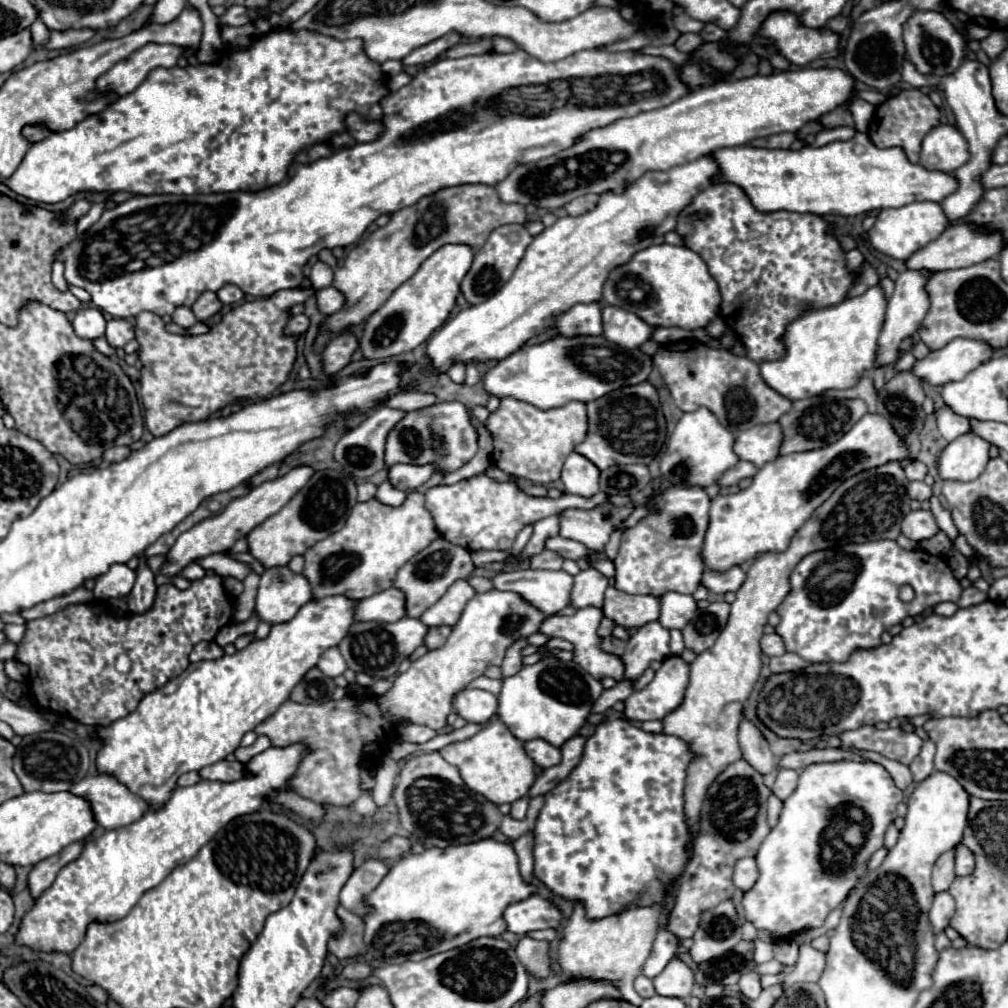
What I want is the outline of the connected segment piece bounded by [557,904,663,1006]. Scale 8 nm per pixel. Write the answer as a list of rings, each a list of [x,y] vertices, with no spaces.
[[[581,904],[575,906],[571,918],[563,928],[563,936],[557,946],[557,964],[565,978],[597,978],[605,982],[613,982],[621,990],[623,1000],[639,1006],[643,998],[635,992],[633,982],[641,974],[645,960],[651,954],[651,944],[655,940],[663,908],[629,908],[621,914],[603,918],[603,920],[587,920]]]

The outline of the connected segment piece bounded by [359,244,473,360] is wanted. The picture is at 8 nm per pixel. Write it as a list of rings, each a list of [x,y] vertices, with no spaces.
[[[447,244],[433,256],[429,256],[419,266],[419,270],[405,284],[401,284],[377,312],[367,318],[363,334],[359,338],[363,358],[387,360],[397,354],[411,352],[413,348],[423,344],[437,328],[441,328],[455,306],[459,284],[471,268],[471,262],[473,250],[459,244]]]

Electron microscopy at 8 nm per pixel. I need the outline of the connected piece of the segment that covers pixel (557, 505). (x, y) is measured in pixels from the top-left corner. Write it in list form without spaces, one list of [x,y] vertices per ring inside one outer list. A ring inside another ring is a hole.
[[[477,474],[461,480],[453,486],[435,486],[425,494],[425,508],[435,520],[437,532],[467,550],[507,550],[513,546],[519,530],[525,524],[533,524],[553,514],[561,514],[567,508],[597,508],[607,502],[607,494],[597,492],[595,496],[581,498],[573,494],[563,494],[557,500],[533,498],[519,490],[515,482],[493,482],[487,474]]]

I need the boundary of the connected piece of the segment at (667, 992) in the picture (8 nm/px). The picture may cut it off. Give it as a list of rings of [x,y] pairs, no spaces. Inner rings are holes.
[[[673,958],[665,970],[653,978],[653,986],[659,996],[673,996],[673,998],[687,998],[693,988],[693,970],[683,964],[679,958]]]

